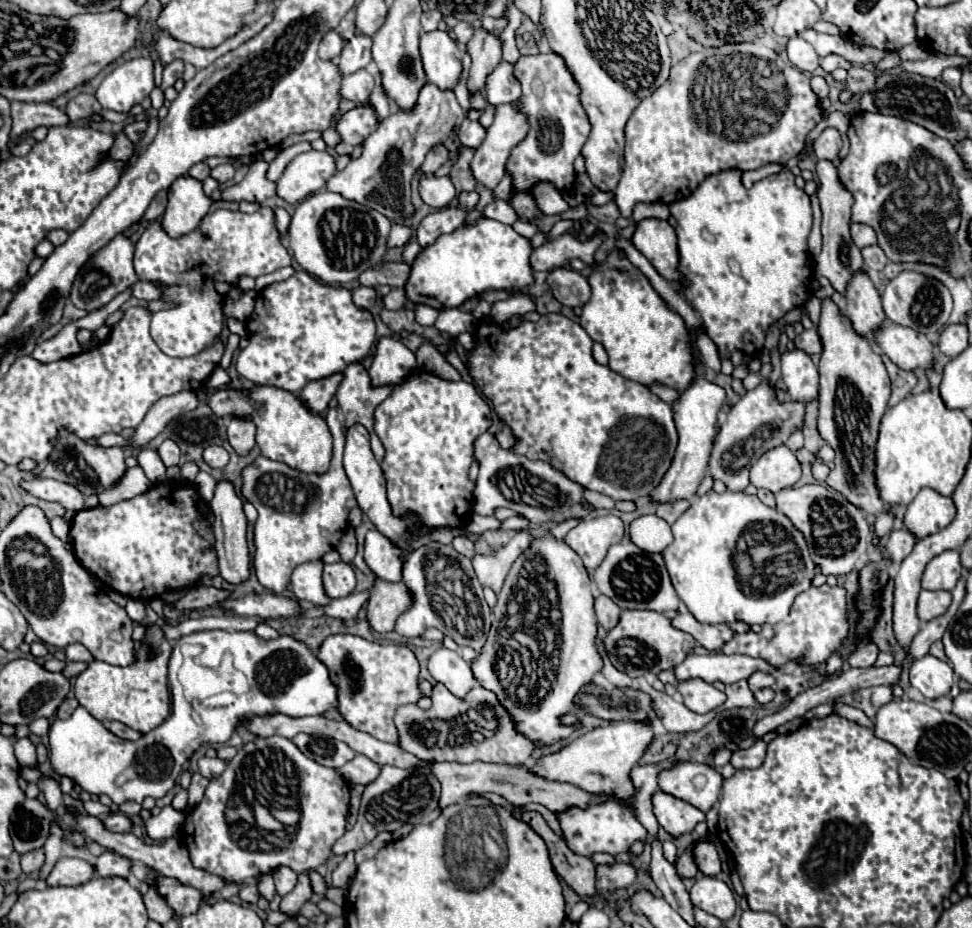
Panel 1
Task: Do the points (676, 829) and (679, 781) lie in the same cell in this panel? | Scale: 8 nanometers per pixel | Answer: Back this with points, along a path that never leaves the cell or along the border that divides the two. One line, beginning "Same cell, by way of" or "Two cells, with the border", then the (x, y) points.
Two cells, with the border (658, 789), (661, 792), (671, 794), (672, 797), (680, 798), (692, 804), (695, 808), (705, 813)

